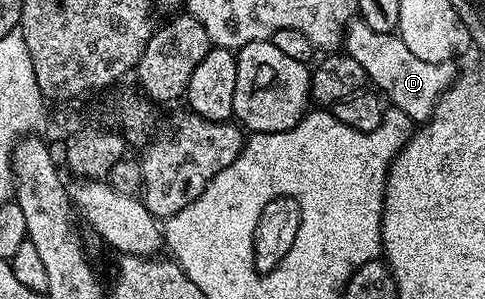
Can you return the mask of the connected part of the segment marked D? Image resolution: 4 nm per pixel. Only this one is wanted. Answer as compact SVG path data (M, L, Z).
M362 20L350 23L345 35L345 53L353 56L353 60L357 60L361 68L365 68L368 83L394 109L405 112L412 124L425 124L430 120L443 93L455 83L457 77L455 62L429 64L429 60L413 56L413 52L409 52L409 48L405 48L405 44L399 39L398 33L373 32L373 28L369 28L369 24Z

